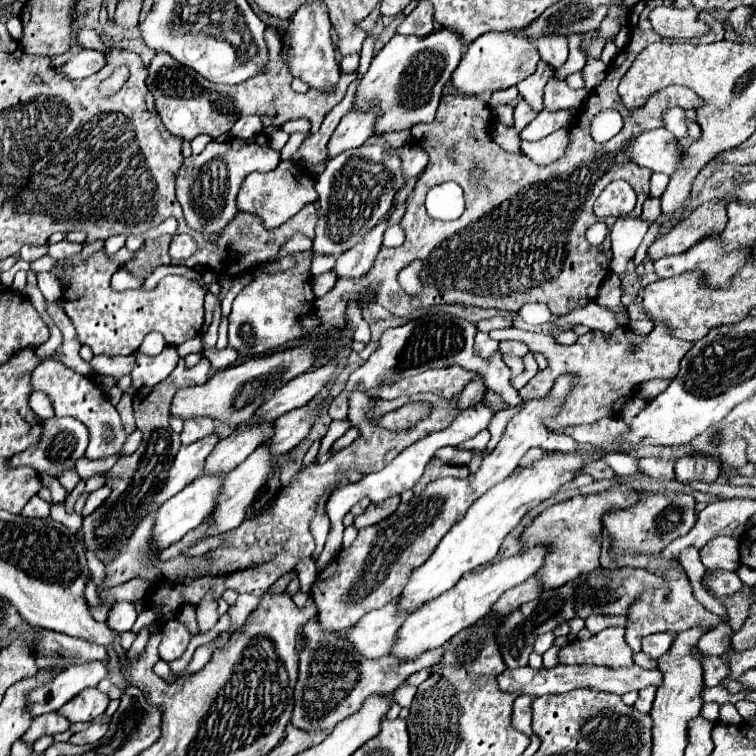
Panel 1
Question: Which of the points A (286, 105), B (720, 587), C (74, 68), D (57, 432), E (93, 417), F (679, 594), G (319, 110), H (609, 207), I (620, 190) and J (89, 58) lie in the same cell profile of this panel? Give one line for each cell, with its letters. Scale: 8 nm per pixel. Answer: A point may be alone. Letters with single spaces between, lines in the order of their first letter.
A G
B
C J
D
E
F
H I

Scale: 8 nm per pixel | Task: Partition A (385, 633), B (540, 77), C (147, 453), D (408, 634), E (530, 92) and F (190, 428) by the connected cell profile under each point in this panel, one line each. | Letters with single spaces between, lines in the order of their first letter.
A
B E
C
D
F

